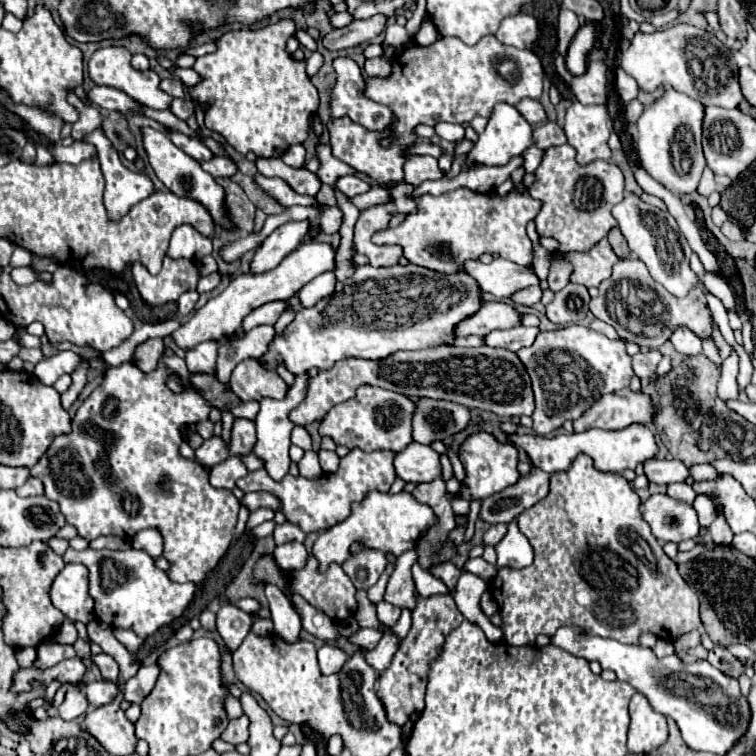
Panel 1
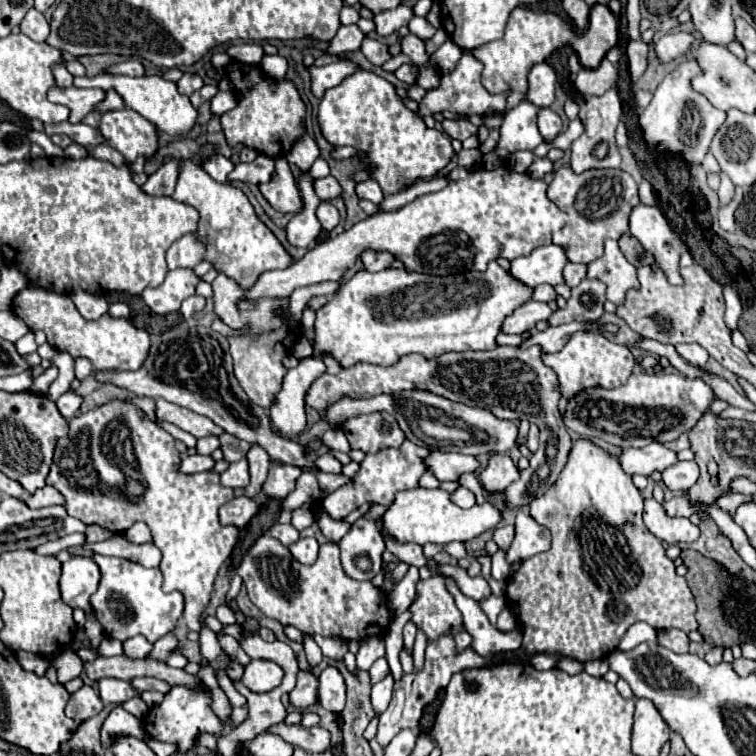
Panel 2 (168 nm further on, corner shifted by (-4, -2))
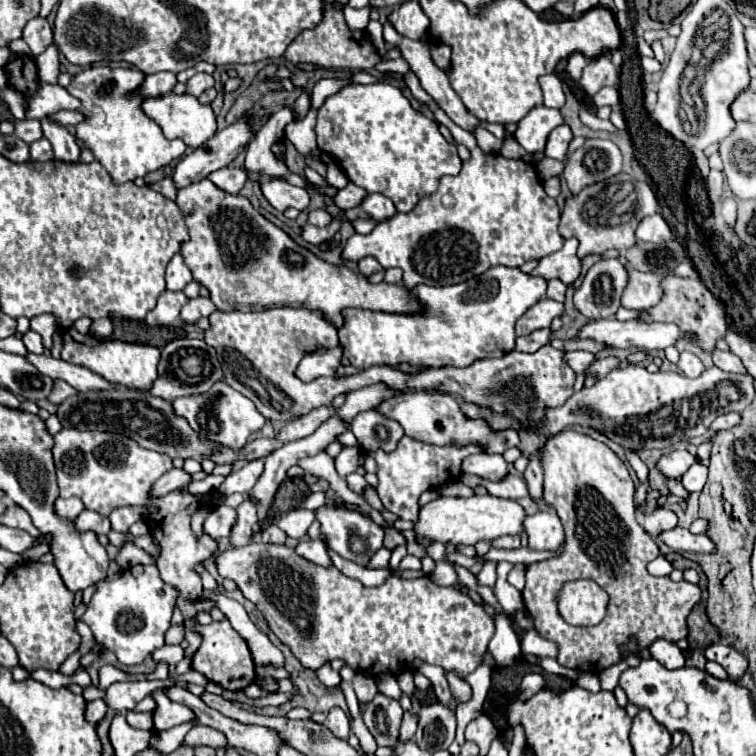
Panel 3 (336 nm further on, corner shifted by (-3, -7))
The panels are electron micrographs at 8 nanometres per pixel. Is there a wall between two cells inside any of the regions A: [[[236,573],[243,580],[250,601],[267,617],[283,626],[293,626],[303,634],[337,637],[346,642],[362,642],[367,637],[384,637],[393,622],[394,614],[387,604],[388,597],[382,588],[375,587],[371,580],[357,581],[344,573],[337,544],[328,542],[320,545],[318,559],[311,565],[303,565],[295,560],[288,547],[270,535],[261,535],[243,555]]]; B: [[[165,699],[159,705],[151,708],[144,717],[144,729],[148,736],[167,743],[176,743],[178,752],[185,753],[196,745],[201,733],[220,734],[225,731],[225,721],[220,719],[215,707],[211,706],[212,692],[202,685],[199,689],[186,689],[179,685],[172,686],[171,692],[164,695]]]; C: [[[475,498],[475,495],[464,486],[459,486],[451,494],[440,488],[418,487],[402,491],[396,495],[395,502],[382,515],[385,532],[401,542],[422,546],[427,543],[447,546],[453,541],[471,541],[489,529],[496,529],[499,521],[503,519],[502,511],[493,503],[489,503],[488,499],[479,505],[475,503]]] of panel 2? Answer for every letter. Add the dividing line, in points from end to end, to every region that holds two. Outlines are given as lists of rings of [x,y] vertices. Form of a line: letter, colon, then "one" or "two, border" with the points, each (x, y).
A: one
B: one
C: two, border (451, 494), (451, 499), (458, 506), (468, 508), (475, 504)

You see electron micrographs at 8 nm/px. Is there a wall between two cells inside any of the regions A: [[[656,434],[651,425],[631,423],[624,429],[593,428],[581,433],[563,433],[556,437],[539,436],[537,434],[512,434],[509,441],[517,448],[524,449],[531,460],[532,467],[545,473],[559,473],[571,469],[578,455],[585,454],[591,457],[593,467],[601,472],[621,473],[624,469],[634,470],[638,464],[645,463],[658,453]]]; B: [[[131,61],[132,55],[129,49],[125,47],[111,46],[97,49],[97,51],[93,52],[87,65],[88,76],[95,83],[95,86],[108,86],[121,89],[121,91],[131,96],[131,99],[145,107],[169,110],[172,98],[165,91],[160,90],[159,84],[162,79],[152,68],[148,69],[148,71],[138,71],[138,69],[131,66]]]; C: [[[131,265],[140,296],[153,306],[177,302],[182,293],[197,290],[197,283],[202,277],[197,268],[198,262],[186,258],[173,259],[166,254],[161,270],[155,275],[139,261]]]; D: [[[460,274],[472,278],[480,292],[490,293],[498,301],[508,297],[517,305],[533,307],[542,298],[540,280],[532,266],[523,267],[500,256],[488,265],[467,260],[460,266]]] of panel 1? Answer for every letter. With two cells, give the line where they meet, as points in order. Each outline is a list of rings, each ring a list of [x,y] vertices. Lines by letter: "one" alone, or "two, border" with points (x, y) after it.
A: one
B: one
C: one
D: two, border (538, 284), (531, 284), (515, 290), (508, 297)

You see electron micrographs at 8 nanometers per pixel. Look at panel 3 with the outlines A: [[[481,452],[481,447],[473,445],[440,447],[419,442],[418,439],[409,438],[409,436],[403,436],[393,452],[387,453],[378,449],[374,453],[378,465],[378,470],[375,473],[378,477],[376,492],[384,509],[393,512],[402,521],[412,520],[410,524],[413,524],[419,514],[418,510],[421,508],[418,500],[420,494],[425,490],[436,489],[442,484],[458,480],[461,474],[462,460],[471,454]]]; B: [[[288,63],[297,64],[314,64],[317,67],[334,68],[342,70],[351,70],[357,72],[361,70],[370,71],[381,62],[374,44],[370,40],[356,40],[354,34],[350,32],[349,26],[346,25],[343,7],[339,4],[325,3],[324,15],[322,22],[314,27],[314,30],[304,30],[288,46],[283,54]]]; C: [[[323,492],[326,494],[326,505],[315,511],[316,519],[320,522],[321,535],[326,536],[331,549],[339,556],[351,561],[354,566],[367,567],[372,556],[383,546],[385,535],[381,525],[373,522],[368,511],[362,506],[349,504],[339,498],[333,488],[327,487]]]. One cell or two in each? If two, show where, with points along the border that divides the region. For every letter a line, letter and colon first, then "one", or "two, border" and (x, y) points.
A: one
B: one
C: two, border (326, 505), (344, 506), (347, 509), (356, 510), (370, 519)

